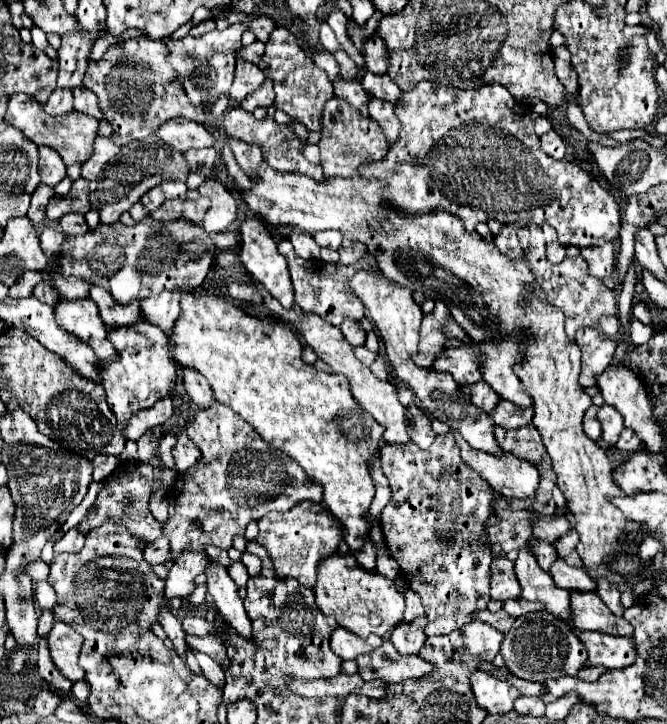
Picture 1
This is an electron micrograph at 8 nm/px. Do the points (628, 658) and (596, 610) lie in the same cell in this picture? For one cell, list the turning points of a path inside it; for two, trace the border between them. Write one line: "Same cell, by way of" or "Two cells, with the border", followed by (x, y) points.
Two cells, with the border (580, 631), (605, 632), (606, 634), (611, 634), (614, 636), (623, 636), (626, 638), (633, 639)

